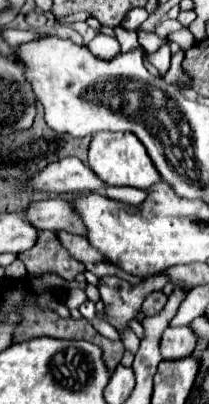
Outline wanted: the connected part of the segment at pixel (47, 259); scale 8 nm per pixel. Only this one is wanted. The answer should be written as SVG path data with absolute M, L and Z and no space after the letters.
M38 232L38 240L36 244L26 250L20 252L18 258L24 262L28 274L44 274L44 272L56 272L66 280L74 280L76 274L84 272L84 264L80 264L78 260L74 260L70 256L70 264L68 264L68 250L58 242L54 232Z

